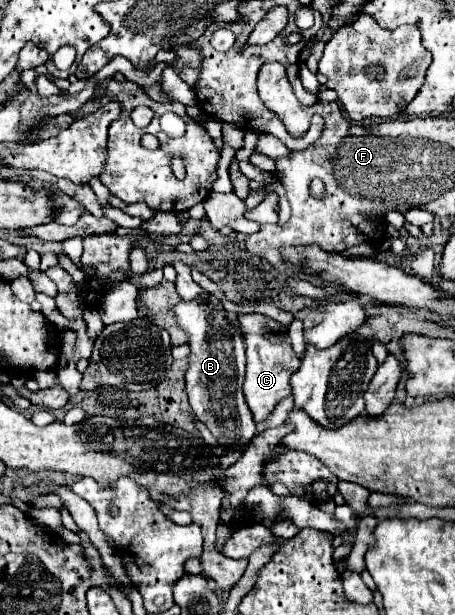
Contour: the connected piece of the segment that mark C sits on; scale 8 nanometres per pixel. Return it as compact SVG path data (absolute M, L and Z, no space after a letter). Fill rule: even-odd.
M236 314L236 320L240 322L240 330L244 334L246 340L246 376L244 376L244 396L246 402L254 414L256 422L264 422L266 416L272 412L272 408L284 398L292 394L292 386L290 386L290 376L294 374L294 368L298 368L298 356L292 350L288 332L278 330L274 334L266 332L266 324L268 324L268 316L264 314Z

